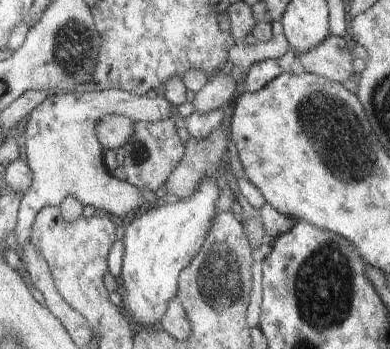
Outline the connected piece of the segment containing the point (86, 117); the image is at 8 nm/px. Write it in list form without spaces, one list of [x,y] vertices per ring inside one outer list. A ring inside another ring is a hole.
[[[80,89],[62,92],[47,97],[39,107],[28,114],[23,136],[25,140],[26,162],[33,175],[31,189],[22,195],[18,209],[16,254],[21,256],[23,247],[30,241],[36,215],[44,207],[63,203],[65,197],[75,197],[81,205],[99,209],[102,214],[115,215],[128,220],[142,211],[145,199],[131,183],[118,180],[105,168],[102,145],[95,135],[95,127],[102,117],[117,114],[132,118],[135,122],[157,123],[161,119],[176,119],[171,112],[173,105],[162,96],[155,94],[139,96],[119,89],[92,91]]]

